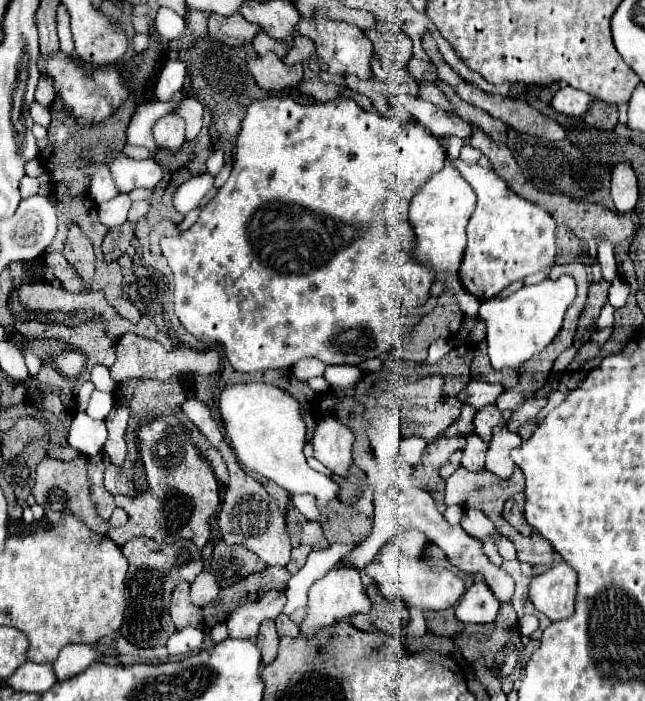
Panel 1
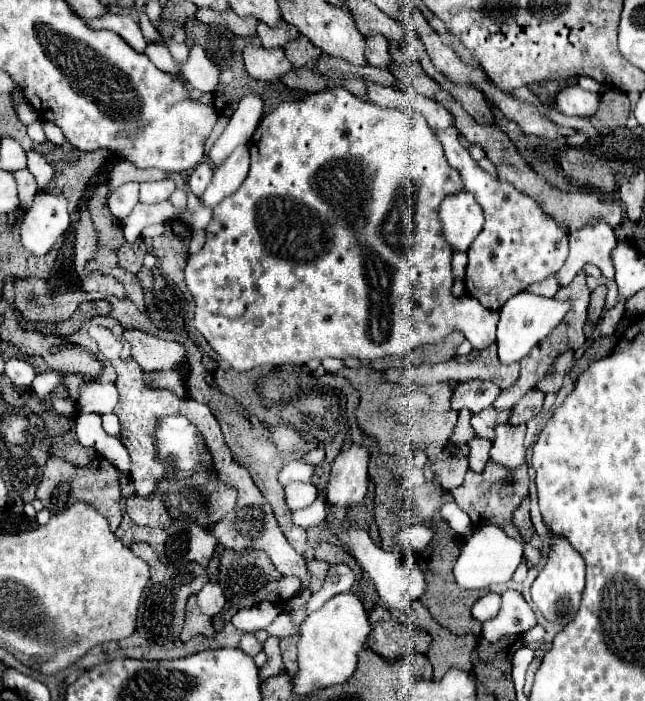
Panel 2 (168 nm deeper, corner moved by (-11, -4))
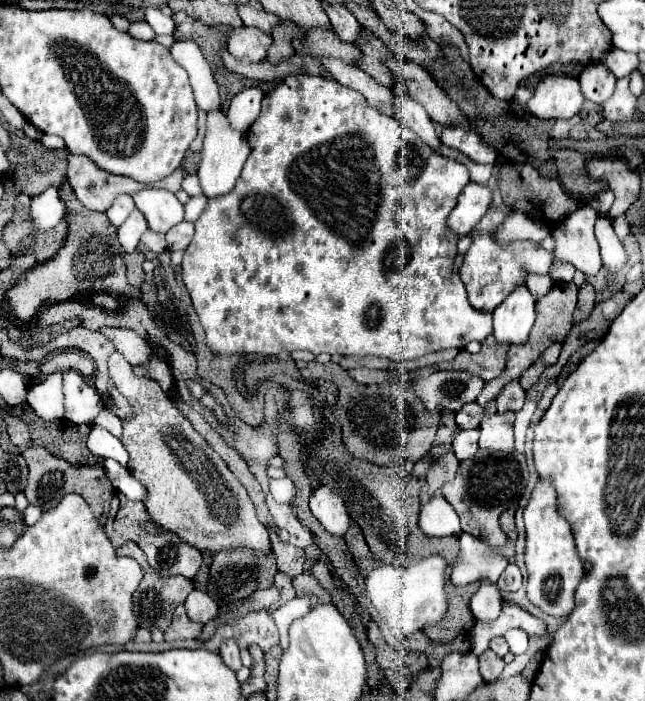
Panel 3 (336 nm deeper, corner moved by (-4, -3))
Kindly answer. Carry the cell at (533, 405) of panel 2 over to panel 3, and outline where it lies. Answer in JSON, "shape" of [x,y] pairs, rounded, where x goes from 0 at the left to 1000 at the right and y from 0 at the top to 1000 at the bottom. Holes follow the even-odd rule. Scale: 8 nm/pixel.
{"shape":[[[792,544],[786,546],[777,561],[771,563],[771,589],[783,589],[783,586],[805,586],[811,581],[814,572],[814,558],[808,555],[805,544]]]}

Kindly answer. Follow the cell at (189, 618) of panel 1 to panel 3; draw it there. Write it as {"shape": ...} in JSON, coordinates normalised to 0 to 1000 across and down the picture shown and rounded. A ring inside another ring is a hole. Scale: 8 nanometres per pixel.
{"shape":[[[278,863],[268,874],[268,886],[265,886],[262,897],[256,900],[256,914],[305,912],[312,906],[312,897],[315,897],[315,892],[293,886],[293,880],[287,880],[287,866]]]}

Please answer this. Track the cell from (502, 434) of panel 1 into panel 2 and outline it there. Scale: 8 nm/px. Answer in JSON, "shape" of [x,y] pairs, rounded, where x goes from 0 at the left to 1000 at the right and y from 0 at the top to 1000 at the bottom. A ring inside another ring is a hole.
{"shape":[[[769,608],[769,625],[763,631],[760,653],[788,668],[800,670],[816,659],[816,639],[812,639],[812,622],[816,622],[816,608]]]}

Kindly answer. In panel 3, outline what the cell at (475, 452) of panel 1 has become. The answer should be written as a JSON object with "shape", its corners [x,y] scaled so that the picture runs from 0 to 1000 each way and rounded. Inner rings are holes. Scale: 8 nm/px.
{"shape":[[[740,612],[736,615],[712,615],[705,623],[702,623],[702,643],[709,649],[712,658],[721,658],[721,655],[730,655],[740,643],[740,629],[743,629],[743,618]]]}

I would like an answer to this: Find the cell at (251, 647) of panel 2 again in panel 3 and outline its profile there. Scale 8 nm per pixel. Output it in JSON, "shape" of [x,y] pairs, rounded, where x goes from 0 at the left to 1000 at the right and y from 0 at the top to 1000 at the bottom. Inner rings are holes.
{"shape":[[[349,912],[340,923],[340,937],[346,940],[346,946],[361,954],[361,957],[371,957],[374,954],[374,940],[371,940],[371,926],[367,926],[367,917],[361,912]]]}

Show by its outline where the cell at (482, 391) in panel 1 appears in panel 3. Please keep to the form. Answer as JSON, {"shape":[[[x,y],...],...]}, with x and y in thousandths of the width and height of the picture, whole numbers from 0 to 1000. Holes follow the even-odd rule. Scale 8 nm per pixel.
{"shape":[[[674,529],[665,538],[643,541],[640,555],[665,586],[709,586],[715,578],[740,569],[749,541],[721,529]]]}

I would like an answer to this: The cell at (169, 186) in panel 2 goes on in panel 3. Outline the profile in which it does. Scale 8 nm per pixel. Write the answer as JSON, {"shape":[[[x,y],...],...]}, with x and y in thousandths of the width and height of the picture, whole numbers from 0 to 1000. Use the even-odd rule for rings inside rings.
{"shape":[[[222,270],[206,278],[212,298],[225,307],[234,330],[256,335],[265,324],[284,315],[284,292],[278,284],[253,270]]]}

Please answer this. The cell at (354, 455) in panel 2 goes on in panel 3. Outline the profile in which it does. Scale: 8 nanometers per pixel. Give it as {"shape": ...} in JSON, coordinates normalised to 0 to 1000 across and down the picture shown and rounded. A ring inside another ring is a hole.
{"shape":[[[495,695],[485,700],[479,712],[482,732],[491,738],[491,743],[519,766],[535,766],[541,757],[541,735],[535,726],[535,718],[529,709],[522,709],[513,698]]]}

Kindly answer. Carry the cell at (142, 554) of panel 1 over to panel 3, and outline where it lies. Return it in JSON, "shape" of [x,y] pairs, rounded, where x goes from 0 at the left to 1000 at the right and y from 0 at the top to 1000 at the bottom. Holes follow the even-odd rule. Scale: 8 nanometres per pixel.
{"shape":[[[194,775],[191,780],[181,783],[181,792],[194,792],[194,795],[206,795],[219,809],[222,809],[222,826],[212,837],[212,843],[206,846],[206,872],[212,877],[216,894],[225,897],[250,897],[256,900],[259,892],[265,889],[265,877],[271,872],[274,863],[281,863],[287,857],[287,852],[299,843],[299,829],[287,826],[287,823],[247,823],[243,817],[237,817],[237,812],[231,809],[225,789],[216,783],[216,777],[209,775]]]}

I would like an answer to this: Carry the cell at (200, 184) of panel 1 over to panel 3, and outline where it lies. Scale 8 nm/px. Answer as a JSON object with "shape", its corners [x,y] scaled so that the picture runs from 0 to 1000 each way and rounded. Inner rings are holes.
{"shape":[[[209,298],[206,307],[184,324],[184,347],[194,361],[206,361],[216,350],[219,335],[228,330],[228,315],[216,298]]]}

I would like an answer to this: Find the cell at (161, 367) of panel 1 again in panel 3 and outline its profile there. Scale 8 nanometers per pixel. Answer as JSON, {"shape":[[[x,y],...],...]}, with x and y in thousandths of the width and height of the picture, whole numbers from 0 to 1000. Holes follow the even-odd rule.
{"shape":[[[157,466],[153,472],[178,492],[178,498],[203,521],[222,521],[225,515],[231,515],[234,495],[206,469],[194,469],[194,466]]]}

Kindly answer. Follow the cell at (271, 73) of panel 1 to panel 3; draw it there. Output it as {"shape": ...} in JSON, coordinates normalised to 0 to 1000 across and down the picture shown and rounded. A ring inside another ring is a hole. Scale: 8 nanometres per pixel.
{"shape":[[[367,39],[352,56],[352,73],[364,84],[383,84],[392,90],[402,90],[414,81],[414,70],[420,64],[420,50],[408,47],[395,39]]]}

